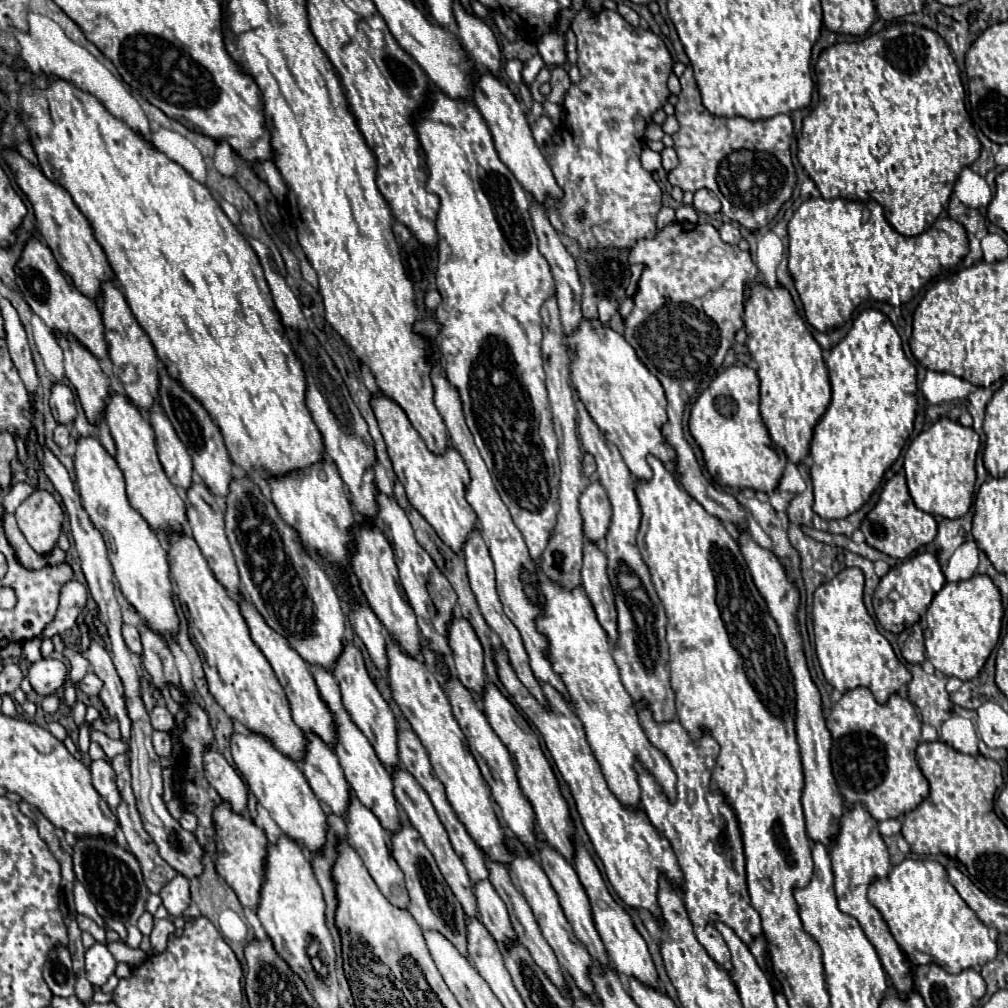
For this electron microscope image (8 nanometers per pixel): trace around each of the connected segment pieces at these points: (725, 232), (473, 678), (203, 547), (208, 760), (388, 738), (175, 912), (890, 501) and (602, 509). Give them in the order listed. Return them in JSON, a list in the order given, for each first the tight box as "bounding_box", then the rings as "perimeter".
[{"bounding_box":[719,224,741,244],"perimeter":[[[723,224],[723,226],[719,228],[719,234],[721,234],[721,240],[727,242],[727,244],[737,244],[737,242],[741,240],[741,232],[739,232],[739,228],[733,226],[733,224]]]},{"bounding_box":[449,616,485,696],"perimeter":[[[455,616],[449,624],[449,644],[453,650],[455,676],[459,682],[475,696],[485,692],[485,674],[483,674],[483,648],[481,642],[465,618]]]},{"bounding_box":[187,484,241,596],"perimeter":[[[193,484],[191,490],[187,492],[187,524],[189,524],[189,534],[193,536],[193,540],[197,542],[199,550],[203,552],[213,576],[219,580],[219,584],[229,592],[239,596],[241,594],[241,580],[239,580],[239,572],[235,566],[235,558],[231,552],[231,546],[227,544],[227,536],[225,536],[225,528],[223,528],[223,510],[219,500],[207,490],[207,486],[203,484]]]},{"bounding_box":[205,752,247,814],"perimeter":[[[205,752],[205,776],[209,784],[219,792],[219,796],[231,804],[233,812],[245,814],[247,810],[247,786],[241,776],[227,764],[223,754],[219,752]]]},{"bounding_box":[333,646,399,770],"perimeter":[[[345,646],[343,654],[335,662],[333,676],[339,682],[341,700],[343,700],[343,706],[347,710],[349,718],[365,734],[365,738],[371,742],[371,746],[375,748],[377,758],[383,762],[383,766],[387,766],[389,770],[397,768],[399,766],[399,754],[397,754],[397,724],[395,724],[395,716],[391,712],[389,704],[379,694],[379,690],[373,684],[373,680],[369,678],[367,670],[365,670],[365,664],[363,664],[363,656],[361,656],[361,652],[355,646]]]},{"bounding_box":[159,876,189,916],"perimeter":[[[175,876],[171,882],[167,882],[159,892],[163,906],[171,916],[183,916],[183,910],[189,906],[189,880],[183,876]]]},{"bounding_box":[861,472,937,560],"perimeter":[[[897,472],[893,478],[889,478],[885,482],[877,504],[861,522],[861,532],[865,534],[865,540],[871,548],[877,548],[877,550],[889,554],[891,558],[903,560],[903,558],[911,556],[919,546],[929,544],[937,536],[937,522],[931,514],[919,510],[913,504],[907,484],[905,484],[905,474]]]},{"bounding_box":[579,480,611,544],"perimeter":[[[599,480],[589,482],[589,486],[579,498],[579,510],[583,516],[585,538],[599,544],[605,538],[611,520],[611,504]]]}]

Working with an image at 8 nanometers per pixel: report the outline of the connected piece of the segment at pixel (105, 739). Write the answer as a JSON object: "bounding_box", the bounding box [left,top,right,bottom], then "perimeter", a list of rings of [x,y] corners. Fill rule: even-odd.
{"bounding_box":[91,730,129,758],"perimeter":[[[95,730],[95,732],[91,734],[91,740],[99,742],[101,748],[105,750],[105,754],[107,754],[109,758],[115,758],[117,754],[125,754],[125,752],[129,750],[129,746],[127,746],[125,740],[111,740],[109,736],[105,736],[105,734],[99,732],[99,730]]]}

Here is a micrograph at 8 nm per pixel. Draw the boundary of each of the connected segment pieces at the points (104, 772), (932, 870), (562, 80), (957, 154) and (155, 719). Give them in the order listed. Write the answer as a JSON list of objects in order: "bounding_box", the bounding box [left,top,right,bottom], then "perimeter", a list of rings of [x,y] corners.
[{"bounding_box":[91,760,121,808],"perimeter":[[[105,760],[91,762],[91,776],[93,776],[95,790],[107,800],[107,804],[111,808],[117,808],[119,800],[121,800],[121,794],[119,794],[119,788],[117,788],[115,772],[113,772],[111,764],[105,762]]]},{"bounding_box":[869,858,997,974],"perimeter":[[[905,858],[891,868],[887,878],[875,878],[869,886],[871,904],[883,914],[893,938],[913,964],[939,964],[951,974],[959,974],[965,968],[979,968],[997,956],[997,944],[991,940],[987,926],[965,904],[957,890],[947,880],[947,870],[933,860]]]},{"bounding_box":[547,66,571,106],"perimeter":[[[555,66],[553,72],[551,72],[549,84],[551,84],[551,94],[547,96],[547,100],[549,102],[555,102],[557,106],[563,106],[563,96],[567,92],[567,88],[571,86],[569,76],[567,76],[567,70],[561,68],[561,66]]]},{"bounding_box":[797,22,981,236],"perimeter":[[[897,22],[889,28],[881,30],[879,34],[871,34],[859,42],[837,42],[821,52],[817,64],[817,90],[819,90],[819,104],[813,112],[809,112],[803,120],[803,134],[799,138],[799,152],[797,158],[801,166],[809,172],[813,182],[817,184],[823,198],[847,198],[847,200],[877,200],[883,210],[887,222],[903,236],[917,236],[933,226],[933,222],[941,216],[943,208],[949,204],[949,196],[953,194],[953,184],[959,176],[959,172],[965,166],[971,166],[981,152],[981,142],[975,134],[975,128],[971,124],[971,118],[965,110],[965,90],[961,81],[960,71],[957,67],[949,46],[945,40],[935,34],[933,30],[909,22]]]},{"bounding_box":[151,704,173,732],"perimeter":[[[157,704],[153,710],[151,710],[151,724],[155,730],[163,730],[163,732],[171,732],[173,728],[173,716],[171,712],[163,706],[163,704]]]}]

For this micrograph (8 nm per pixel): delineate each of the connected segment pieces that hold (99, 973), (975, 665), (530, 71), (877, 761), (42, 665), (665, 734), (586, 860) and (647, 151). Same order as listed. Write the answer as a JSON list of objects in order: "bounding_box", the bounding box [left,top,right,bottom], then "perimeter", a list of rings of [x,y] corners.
[{"bounding_box":[85,942,117,986],"perimeter":[[[95,942],[91,948],[85,950],[85,974],[93,986],[103,986],[115,972],[115,966],[117,962],[105,944]]]},{"bounding_box":[920,574,1003,680],"perimeter":[[[975,574],[969,580],[947,582],[933,598],[920,621],[927,658],[935,670],[959,680],[971,680],[979,674],[991,650],[1001,638],[1003,604],[999,588],[987,574]]]},{"bounding_box":[523,54,545,84],"perimeter":[[[537,54],[535,58],[531,58],[531,60],[527,60],[525,62],[525,68],[523,68],[523,80],[527,82],[527,84],[531,84],[535,78],[537,78],[537,74],[539,74],[539,70],[543,68],[545,64],[543,64],[543,60],[541,60],[541,56]]]},{"bounding_box":[827,688,929,822],"perimeter":[[[869,688],[849,690],[835,702],[827,728],[833,734],[833,774],[849,806],[861,802],[881,822],[899,818],[929,796],[929,784],[915,760],[915,748],[921,742],[921,722],[917,708],[901,694],[891,694],[885,704],[879,704]]]},{"bounding_box":[27,658,67,696],"perimeter":[[[43,658],[39,662],[33,662],[27,670],[27,678],[33,690],[41,696],[49,696],[57,688],[61,688],[65,682],[65,676],[67,676],[65,664],[55,658]]]},{"bounding_box":[633,702,761,970],"perimeter":[[[633,702],[639,722],[647,732],[647,738],[653,746],[663,750],[671,760],[671,766],[677,774],[677,796],[675,802],[669,802],[667,794],[659,788],[651,772],[647,772],[639,760],[635,760],[635,772],[641,788],[641,806],[647,812],[649,820],[661,834],[671,842],[673,852],[677,856],[679,868],[683,872],[683,900],[689,912],[689,920],[693,924],[697,940],[705,946],[709,956],[731,970],[729,948],[721,934],[715,930],[713,922],[723,922],[735,930],[735,934],[751,944],[755,936],[761,934],[761,918],[751,908],[745,884],[745,856],[743,856],[743,840],[739,832],[739,820],[735,820],[735,812],[727,800],[723,800],[723,792],[715,792],[711,788],[711,772],[715,768],[719,756],[719,744],[703,730],[699,740],[693,740],[689,732],[679,724],[679,720],[657,722],[647,708],[647,702]]]},{"bounding_box":[575,842,661,990],"perimeter":[[[577,842],[577,852],[575,852],[575,872],[591,900],[591,908],[593,908],[593,920],[595,920],[595,926],[601,934],[601,940],[605,942],[605,948],[609,952],[609,960],[613,964],[613,968],[627,976],[627,978],[635,978],[639,980],[641,984],[647,984],[649,988],[655,988],[655,990],[661,990],[661,984],[659,984],[659,978],[657,978],[657,970],[655,970],[655,964],[651,960],[651,954],[647,950],[647,944],[643,940],[643,936],[637,932],[631,916],[625,912],[625,908],[621,904],[617,904],[613,900],[613,896],[609,894],[605,882],[603,882],[603,876],[599,872],[599,868],[595,866],[595,862],[591,860],[591,856],[587,854],[587,850],[583,848],[581,842]]]},{"bounding_box":[641,148,661,172],"perimeter":[[[643,148],[643,154],[641,154],[641,162],[643,162],[643,168],[649,170],[649,172],[657,172],[661,170],[661,154],[653,152],[651,148]]]}]

